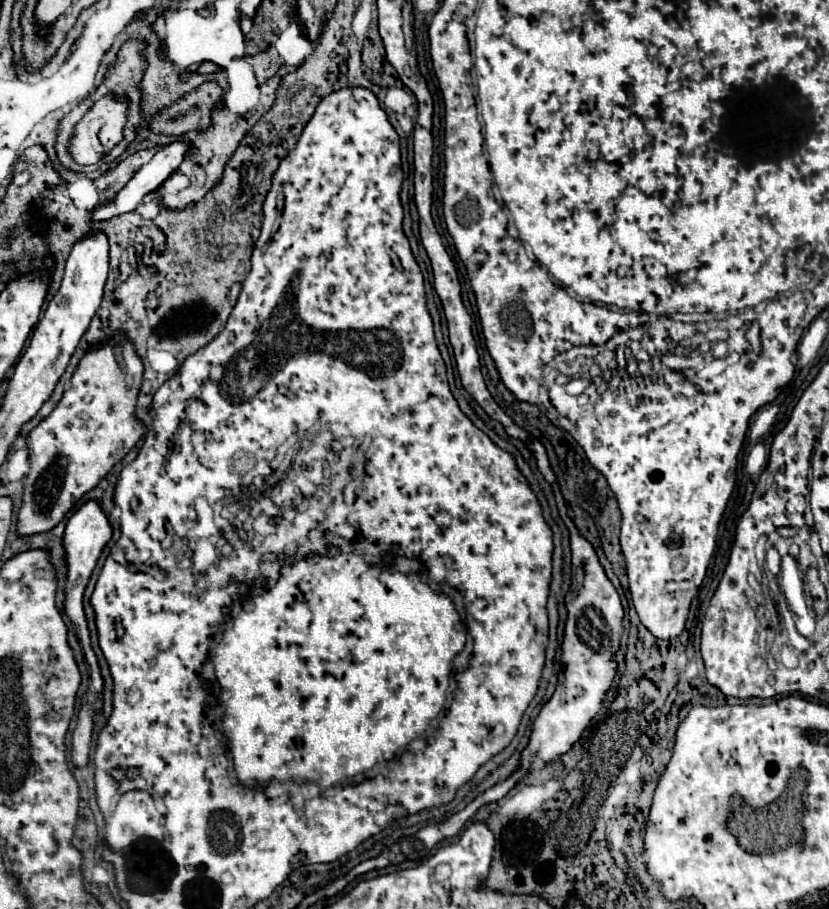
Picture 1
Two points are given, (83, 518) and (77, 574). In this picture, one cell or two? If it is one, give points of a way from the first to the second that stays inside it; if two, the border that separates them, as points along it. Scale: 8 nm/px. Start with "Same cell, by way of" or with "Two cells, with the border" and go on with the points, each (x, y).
Same cell, by way of (75, 555)

